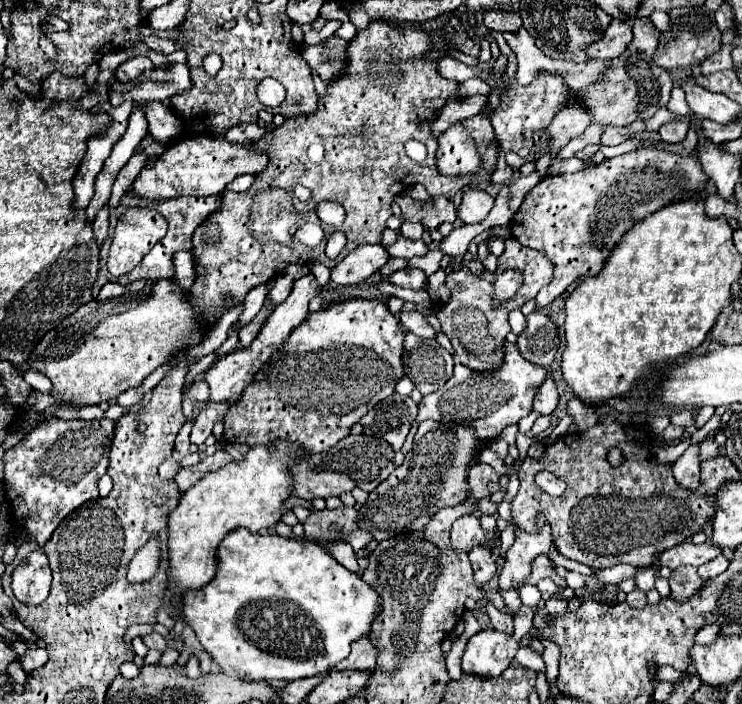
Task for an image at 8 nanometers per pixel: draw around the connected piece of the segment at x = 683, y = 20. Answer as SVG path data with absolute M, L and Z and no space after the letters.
M679 7L669 11L673 31L663 33L659 39L659 47L655 53L655 63L659 63L663 69L673 69L673 67L687 67L693 63L701 63L709 59L715 51L721 49L721 31L715 23L713 11L707 7Z

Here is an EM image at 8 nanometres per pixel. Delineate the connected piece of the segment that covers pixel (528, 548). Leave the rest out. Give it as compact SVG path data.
M539 515L537 523L537 533L525 533L521 529L515 531L515 543L507 551L505 565L499 573L499 589L509 591L515 589L515 585L523 585L531 575L531 561L551 549L551 527L543 519L543 515Z

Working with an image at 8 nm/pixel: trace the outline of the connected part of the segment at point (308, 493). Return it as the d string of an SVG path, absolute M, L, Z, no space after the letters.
M349 435L343 441L339 441L335 447L323 453L311 455L311 459L305 459L303 463L291 467L293 473L293 493L301 499L317 499L317 497L339 497L343 493L353 491L355 487L363 491L373 491L379 483L383 483L391 471L395 471L393 463L393 447L373 435Z

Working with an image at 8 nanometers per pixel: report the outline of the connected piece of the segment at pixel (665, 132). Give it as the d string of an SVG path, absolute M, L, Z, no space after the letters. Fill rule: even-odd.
M671 121L671 123L665 123L663 127L659 127L659 135L661 135L661 141L665 141L665 143L681 143L685 139L687 129L689 129L687 123Z

